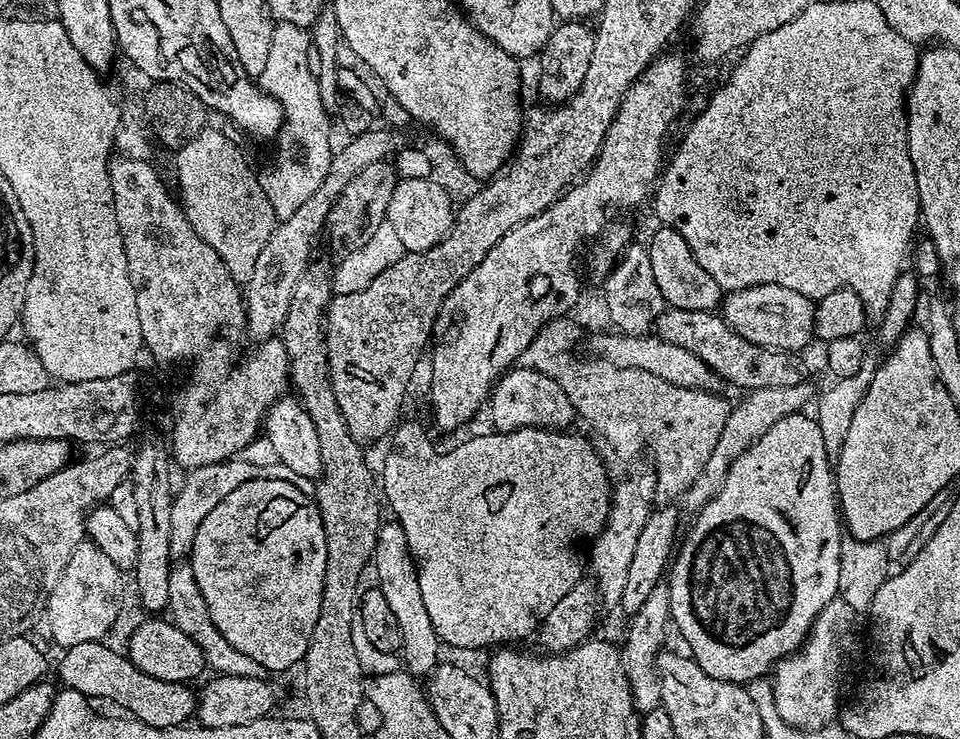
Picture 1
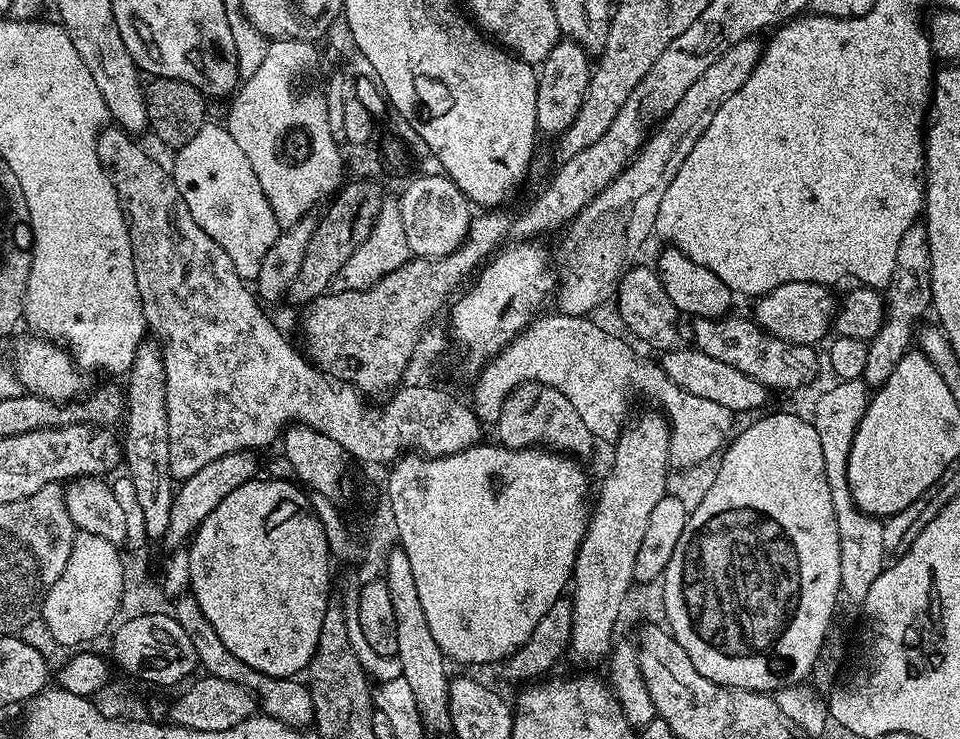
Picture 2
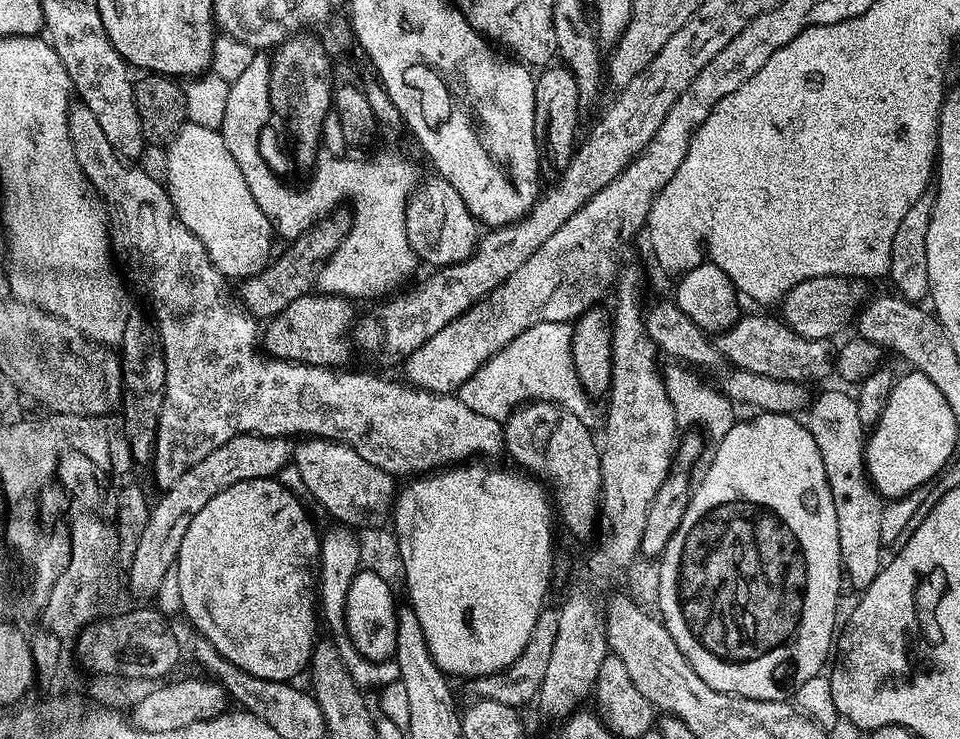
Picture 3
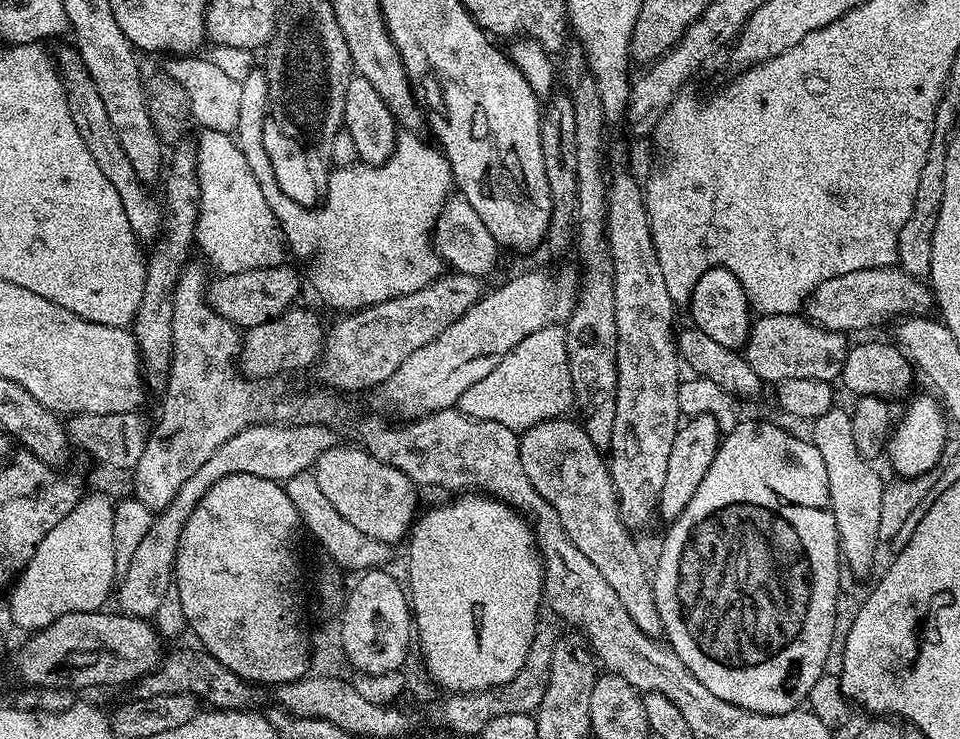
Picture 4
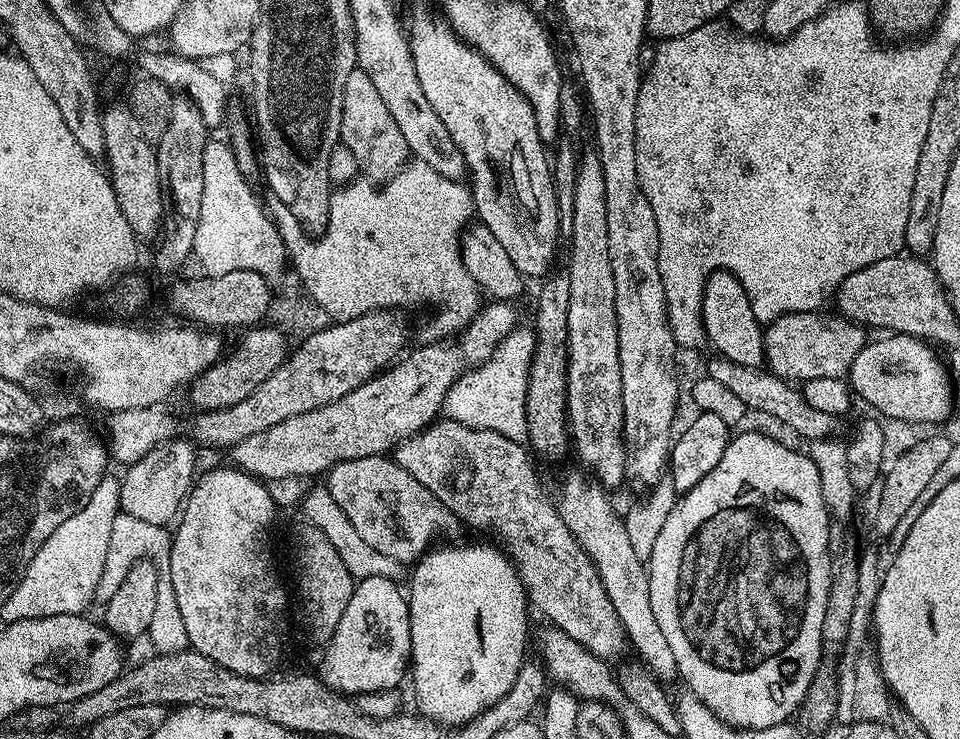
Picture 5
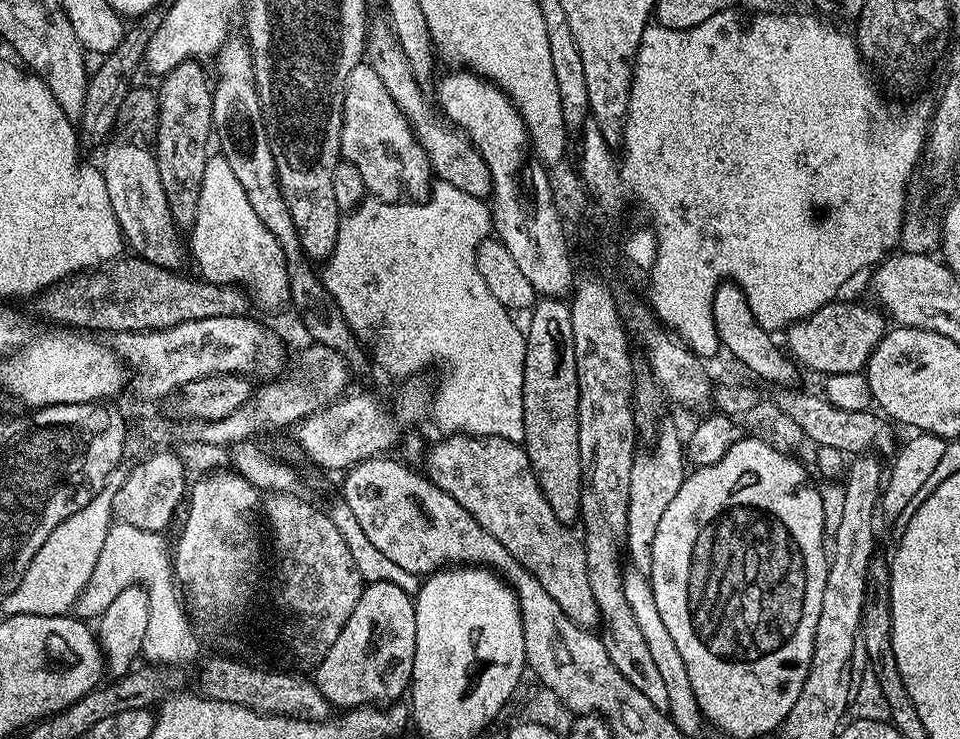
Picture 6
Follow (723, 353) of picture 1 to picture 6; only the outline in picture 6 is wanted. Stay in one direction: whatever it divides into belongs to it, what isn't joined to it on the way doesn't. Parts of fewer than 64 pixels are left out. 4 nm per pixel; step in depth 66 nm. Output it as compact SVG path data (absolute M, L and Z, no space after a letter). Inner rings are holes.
M825 302L814 315L807 320L797 320L795 324L787 329L788 344L786 348L789 353L801 365L813 368L816 372L824 372L829 377L836 376L840 372L859 372L867 365L872 356L872 351L878 346L878 342L884 337L886 331L886 316L879 307L867 308L864 304L836 304L840 302Z

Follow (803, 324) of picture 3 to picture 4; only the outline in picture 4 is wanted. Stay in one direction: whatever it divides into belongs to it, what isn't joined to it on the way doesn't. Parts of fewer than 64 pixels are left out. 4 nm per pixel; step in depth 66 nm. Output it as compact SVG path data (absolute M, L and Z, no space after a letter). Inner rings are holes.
M873 266L866 270L841 272L819 284L807 298L806 316L812 323L831 332L853 334L883 320L927 316L933 308L931 287L921 277L912 276L899 266Z

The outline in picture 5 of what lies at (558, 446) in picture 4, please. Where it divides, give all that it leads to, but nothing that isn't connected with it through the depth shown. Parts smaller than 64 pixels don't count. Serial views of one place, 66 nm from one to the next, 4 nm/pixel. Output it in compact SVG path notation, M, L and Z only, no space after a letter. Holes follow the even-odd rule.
M591 475L572 476L564 484L558 496L560 516L570 526L574 538L586 550L586 554L596 566L600 582L606 594L612 599L614 610L624 624L627 639L640 651L639 659L661 681L677 679L678 671L674 654L666 646L666 638L658 634L658 622L654 622L654 612L650 612L650 582L645 561L634 554L623 519L612 509L608 501L609 493L596 483Z

